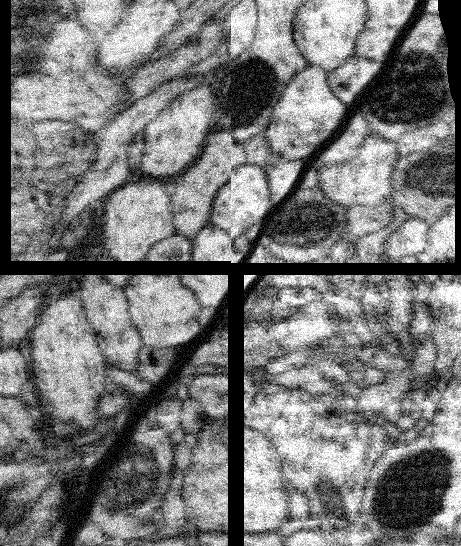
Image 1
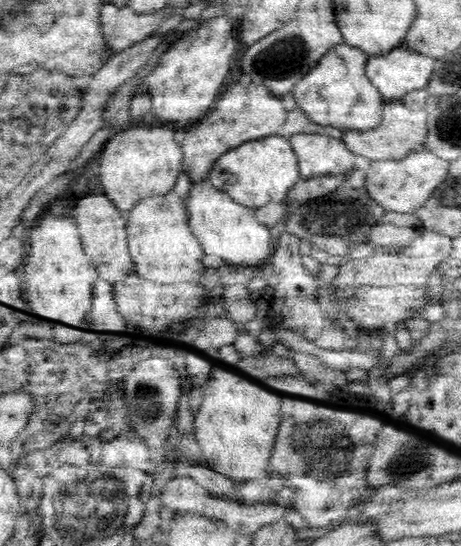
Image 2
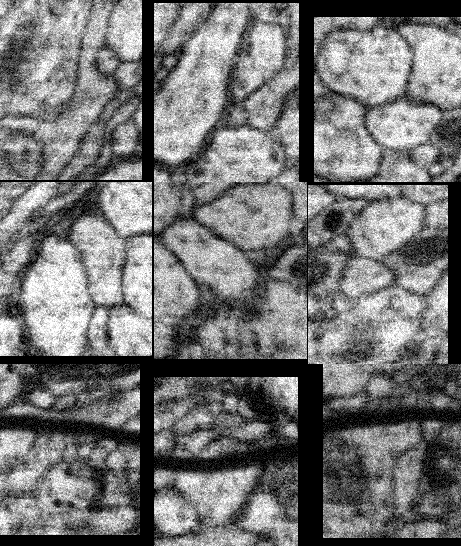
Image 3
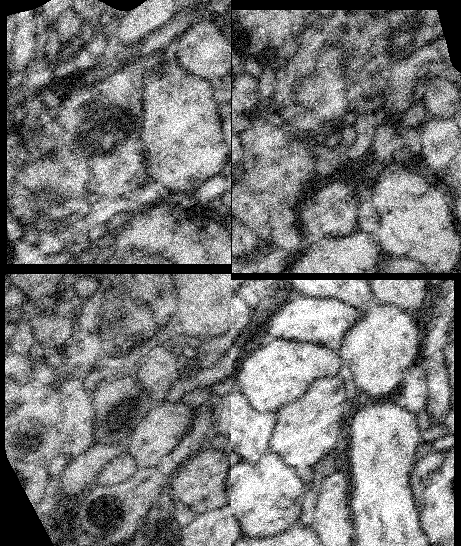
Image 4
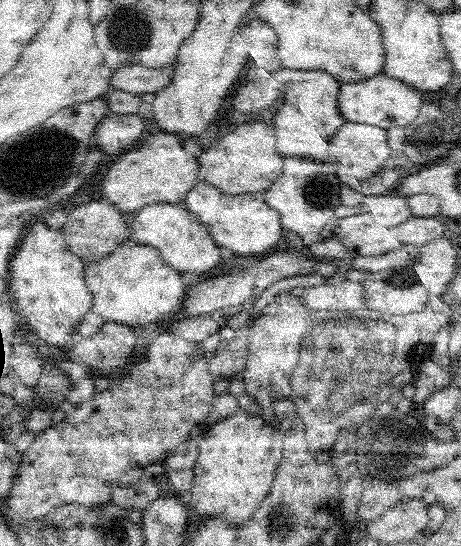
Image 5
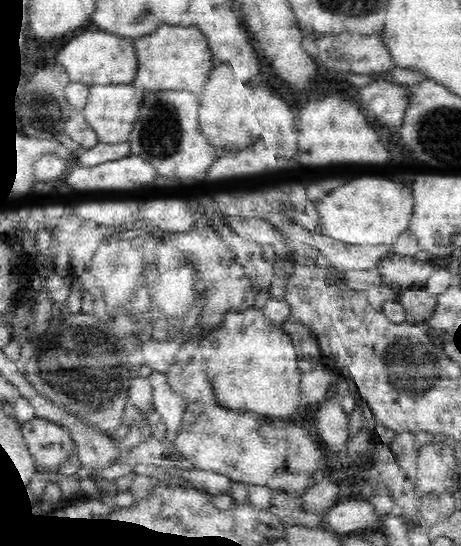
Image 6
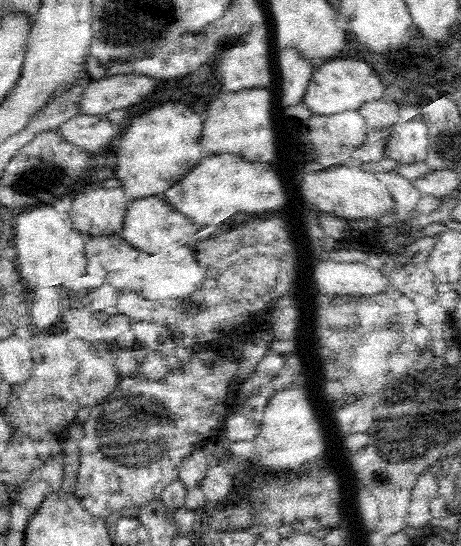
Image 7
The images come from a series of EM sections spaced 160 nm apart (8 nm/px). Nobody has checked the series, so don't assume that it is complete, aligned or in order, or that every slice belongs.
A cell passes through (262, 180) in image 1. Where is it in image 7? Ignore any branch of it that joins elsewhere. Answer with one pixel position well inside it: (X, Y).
(219, 189)

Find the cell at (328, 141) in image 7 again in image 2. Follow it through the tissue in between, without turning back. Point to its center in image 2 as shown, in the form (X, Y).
(402, 131)

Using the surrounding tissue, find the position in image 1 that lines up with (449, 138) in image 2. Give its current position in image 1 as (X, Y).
(382, 124)

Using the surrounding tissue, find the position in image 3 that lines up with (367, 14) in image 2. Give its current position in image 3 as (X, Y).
(373, 68)

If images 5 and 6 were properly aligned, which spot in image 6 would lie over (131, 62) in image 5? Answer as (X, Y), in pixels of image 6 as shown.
(349, 23)

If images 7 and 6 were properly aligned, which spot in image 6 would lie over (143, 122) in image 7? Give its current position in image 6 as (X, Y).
(352, 100)

